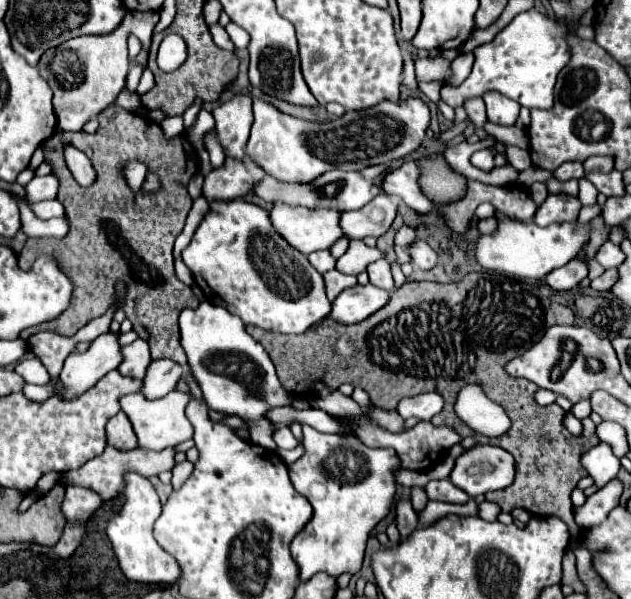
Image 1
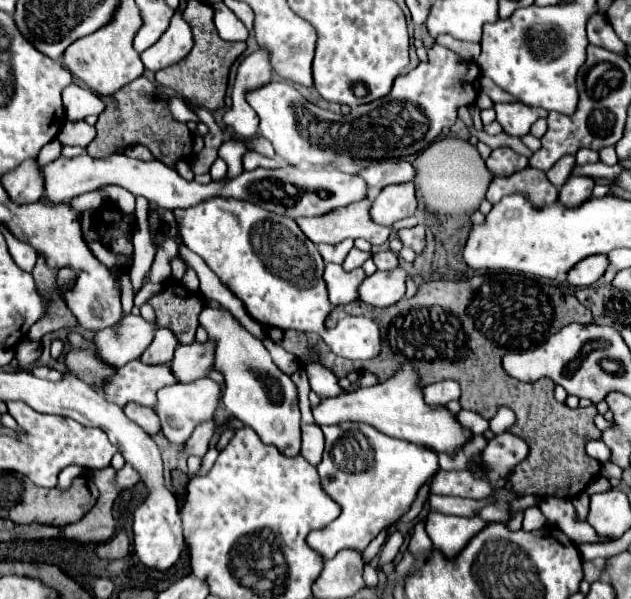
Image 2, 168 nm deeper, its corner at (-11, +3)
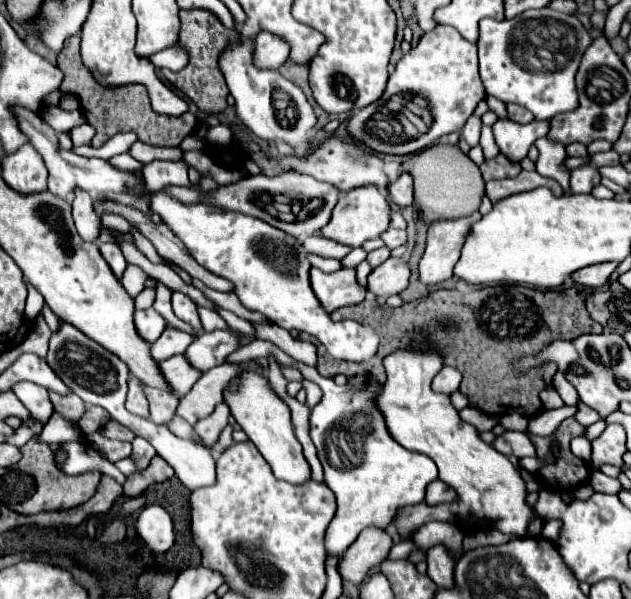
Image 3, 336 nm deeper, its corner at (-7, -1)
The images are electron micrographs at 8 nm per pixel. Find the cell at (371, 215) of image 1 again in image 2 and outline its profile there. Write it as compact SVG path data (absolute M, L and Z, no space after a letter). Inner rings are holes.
M406 182L384 188L370 206L370 218L380 226L392 226L398 220L412 216L414 210L416 210L414 184Z

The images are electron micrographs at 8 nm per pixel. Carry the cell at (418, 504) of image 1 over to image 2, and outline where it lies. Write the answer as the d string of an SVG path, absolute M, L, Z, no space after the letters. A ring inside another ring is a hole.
M430 512L426 520L426 532L434 542L434 548L448 558L454 558L484 526L486 522L482 518L458 518L440 512Z

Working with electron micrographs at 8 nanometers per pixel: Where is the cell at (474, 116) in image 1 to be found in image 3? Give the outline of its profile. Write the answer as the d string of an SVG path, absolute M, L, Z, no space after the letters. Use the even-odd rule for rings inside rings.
M482 126L480 146L482 146L482 150L484 150L486 160L488 160L488 158L494 158L494 156L498 156L498 154L500 154L500 150L498 150L498 146L496 146L496 142L494 142L494 136L492 136L492 128Z

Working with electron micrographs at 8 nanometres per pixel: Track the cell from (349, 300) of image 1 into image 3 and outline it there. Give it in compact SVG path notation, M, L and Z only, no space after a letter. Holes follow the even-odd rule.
M388 258L380 268L374 268L368 276L368 292L380 298L400 294L406 290L410 278L410 266L404 258Z

